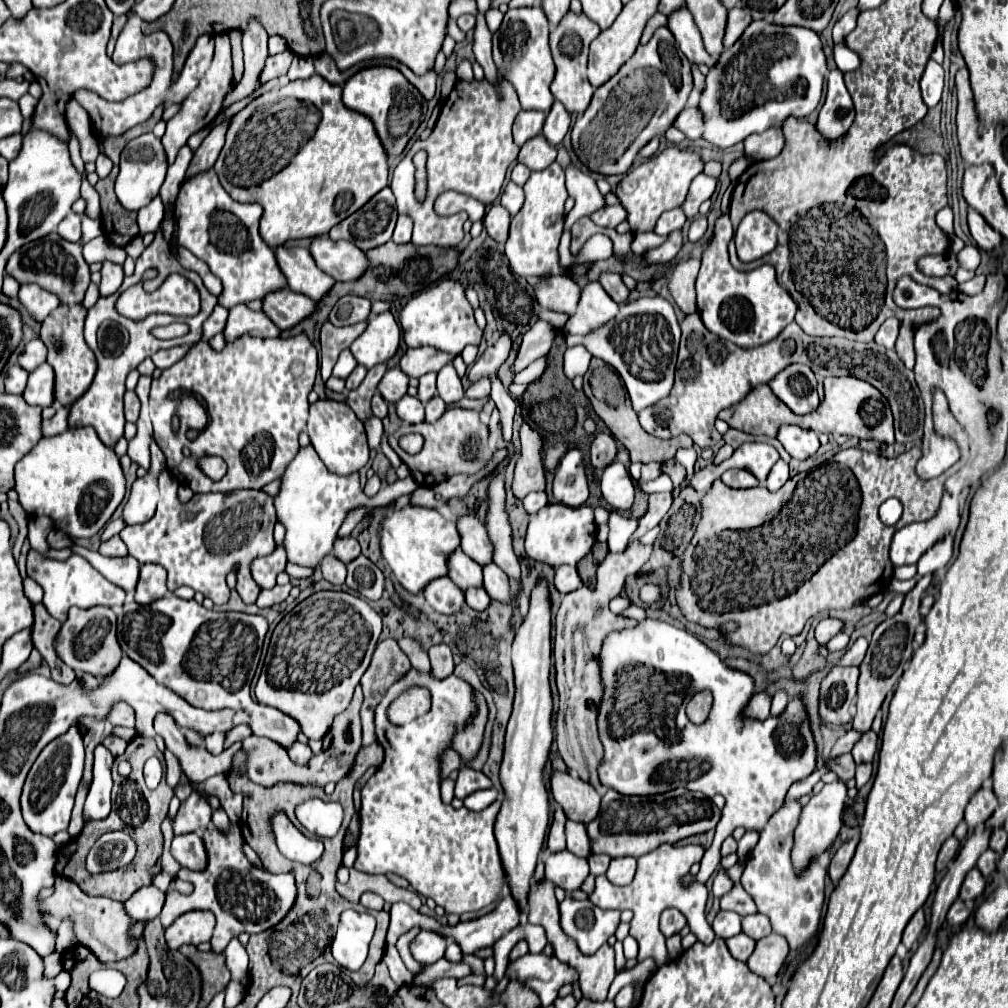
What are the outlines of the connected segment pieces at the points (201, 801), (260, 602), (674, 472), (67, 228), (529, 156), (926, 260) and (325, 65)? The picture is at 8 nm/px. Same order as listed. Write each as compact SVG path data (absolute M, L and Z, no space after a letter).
M193 791L181 803L181 809L179 809L175 823L173 823L173 831L175 831L175 835L189 833L189 831L203 831L209 825L211 815L213 815L213 809L211 809L207 797Z
M290 583L285 585L276 585L273 589L265 589L259 593L259 599L257 599L257 607L273 607L282 603L287 599L292 589Z
M671 459L667 463L663 463L663 473L667 473L675 487L681 485L685 481L685 467L677 461L677 459Z
M69 213L69 215L61 221L57 233L59 233L63 239L67 239L67 241L77 243L77 241L81 239L81 215Z
M543 135L529 139L519 151L519 161L527 165L531 171L543 171L555 161L555 157L557 157L557 149L549 145Z
M948 253L947 257L923 257L919 261L919 267L927 275L955 275L959 269L959 263L955 259L955 254Z
M326 52L317 55L314 65L316 73L319 73L323 79L327 79L327 81L333 83L333 85L343 85L343 83L347 83L347 79L359 69L359 67L353 67L353 69L349 69L349 71L339 71L337 65L335 65L335 61L333 61Z

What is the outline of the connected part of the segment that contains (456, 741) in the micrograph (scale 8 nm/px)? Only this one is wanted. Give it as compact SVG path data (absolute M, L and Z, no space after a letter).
M474 689L474 696L477 705L477 713L473 717L473 721L469 721L463 731L457 731L451 739L451 749L455 749L461 759L465 761L465 765L469 765L481 749L483 743L483 735L485 735L485 725L487 725L487 704L484 696Z

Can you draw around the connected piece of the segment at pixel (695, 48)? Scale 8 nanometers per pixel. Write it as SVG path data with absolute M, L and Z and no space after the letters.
M679 9L673 15L669 15L669 29L673 31L681 51L687 55L691 63L707 67L717 63L717 57L709 55L705 47L701 47L701 33L697 31L697 25L693 23L693 17L687 9Z

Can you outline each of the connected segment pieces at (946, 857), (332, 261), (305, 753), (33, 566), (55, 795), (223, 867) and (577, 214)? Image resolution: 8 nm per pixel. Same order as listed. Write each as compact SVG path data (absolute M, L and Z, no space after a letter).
M949 837L941 847L941 853L939 853L939 859L937 859L937 871L943 871L947 867L947 863L955 859L957 851L959 851L959 841L955 837Z
M321 235L313 239L309 251L317 267L329 273L335 281L355 281L365 275L367 253L359 247L353 247L353 243L333 241L327 235Z
M297 741L297 745L293 745L293 747L289 749L289 757L291 757L293 763L297 763L297 765L305 765L305 763L309 763L309 761L313 759L313 751L309 749L309 745Z
M29 551L29 555L27 555L27 575L43 587L43 591L45 591L43 605L47 607L49 615L59 619L61 623L67 619L67 611L73 605L83 607L83 609L89 609L89 607L95 607L95 605L121 607L123 601L125 601L125 591L121 591L121 587L115 587L113 583L109 583L81 555L71 555L67 561L55 561L55 559L49 559L49 557L45 557L37 551Z
M73 725L65 735L53 739L53 743L49 743L49 747L45 747L33 763L21 793L23 819L33 833L53 837L55 833L65 831L69 827L73 799L83 773L83 755L83 737Z
M209 825L207 831L203 833L203 841L209 855L207 869L205 871L181 869L177 873L177 879L193 883L195 889L191 895L169 891L165 907L159 917L162 926L166 929L179 915L187 911L193 911L193 909L211 911L217 919L217 929L213 933L213 951L221 953L225 951L227 943L243 931L247 931L249 935L255 935L275 927L287 915L287 911L291 909L295 901L295 879L293 879L293 873L273 875L267 871L257 871L243 855L243 849L241 849L243 837L237 825L231 825L231 831L227 835L219 833L213 825Z
M569 167L565 171L565 175L567 175L567 191L575 199L575 207L571 209L569 215L565 216L563 231L570 229L577 219L589 217L591 213L595 213L607 205L605 197L597 189L597 183L593 177L583 175L575 167Z

